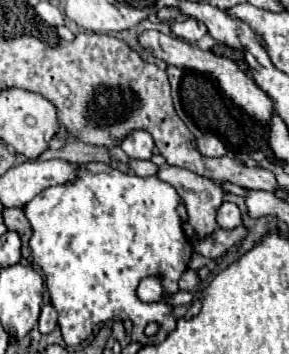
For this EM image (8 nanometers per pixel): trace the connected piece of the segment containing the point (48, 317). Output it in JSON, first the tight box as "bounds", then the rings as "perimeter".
{"bounds":[39,304,57,334],"perimeter":[[[45,304],[41,308],[41,316],[39,316],[39,332],[41,334],[49,334],[57,328],[57,312],[51,304]]]}

